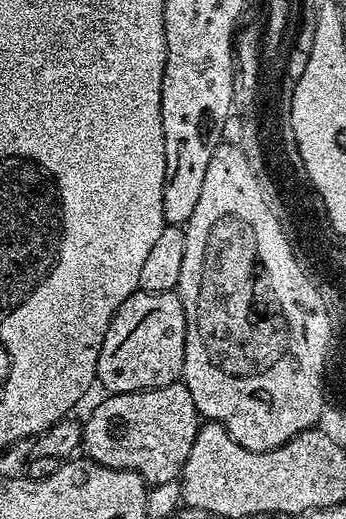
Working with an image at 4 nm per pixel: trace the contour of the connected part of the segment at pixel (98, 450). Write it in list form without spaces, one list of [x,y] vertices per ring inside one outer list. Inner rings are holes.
[[[185,383],[143,392],[115,392],[105,398],[82,424],[81,455],[105,468],[140,474],[150,486],[178,480],[200,427],[198,411]]]

